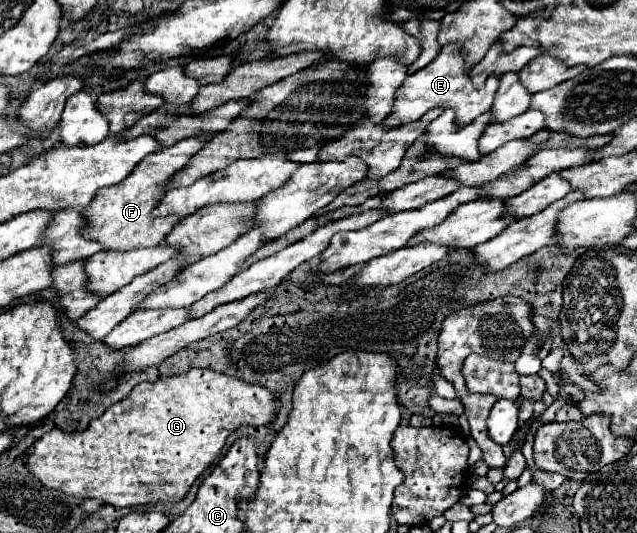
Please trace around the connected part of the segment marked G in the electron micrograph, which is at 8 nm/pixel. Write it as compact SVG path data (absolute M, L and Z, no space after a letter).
M190 369L188 373L184 375L176 375L176 377L166 377L166 379L158 379L154 383L138 383L128 397L124 397L120 403L114 403L110 409L106 409L106 413L98 419L92 419L92 423L88 425L86 431L82 433L64 433L60 431L58 427L52 429L50 433L46 433L42 439L38 439L34 443L34 451L24 455L26 463L28 463L28 469L30 473L40 479L42 485L50 487L50 489L58 489L62 493L68 493L68 495L74 495L74 497L82 497L82 499L88 499L88 497L96 497L96 499L102 499L104 503L108 505L114 505L114 507L130 507L130 505L146 505L146 503L178 503L186 497L188 489L192 487L192 483L196 481L196 477L200 477L212 463L214 459L220 455L226 439L230 433L234 433L238 427L242 425L252 425L252 427L260 427L260 425L270 425L274 423L276 415L280 411L280 401L278 401L278 395L268 391L266 387L260 387L256 383L244 383L236 377L228 377L228 375L222 375L222 373L214 373L210 369Z

